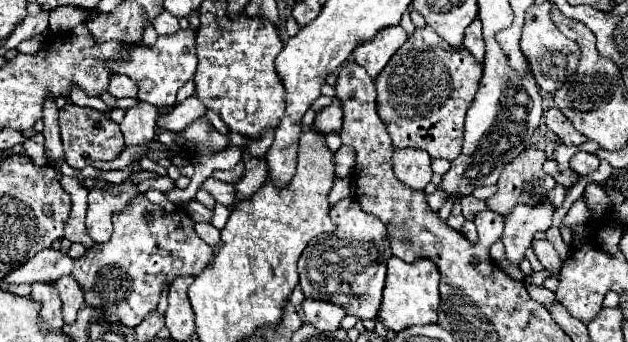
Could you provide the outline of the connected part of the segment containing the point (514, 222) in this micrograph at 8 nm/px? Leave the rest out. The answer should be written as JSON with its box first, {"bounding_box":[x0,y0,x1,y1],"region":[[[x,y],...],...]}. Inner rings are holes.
{"bounding_box":[502,201,552,265],"region":[[[546,201],[536,207],[516,205],[506,215],[506,227],[502,233],[502,243],[506,247],[506,259],[514,265],[526,257],[526,249],[534,239],[536,231],[546,231],[552,225],[552,203]]]}

